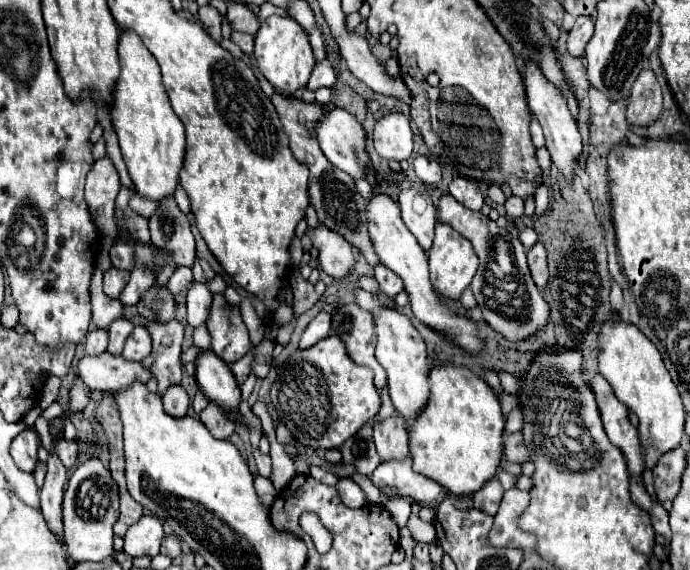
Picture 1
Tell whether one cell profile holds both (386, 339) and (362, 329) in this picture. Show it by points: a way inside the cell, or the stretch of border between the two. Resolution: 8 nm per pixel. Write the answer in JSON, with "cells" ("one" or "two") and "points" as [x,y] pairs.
{"cells":"two","points":[[373,316],[374,332],[376,335],[375,357],[377,358],[379,365],[381,365],[381,367],[386,371],[386,386]]}

